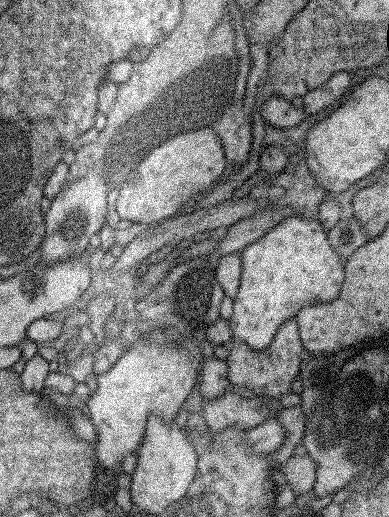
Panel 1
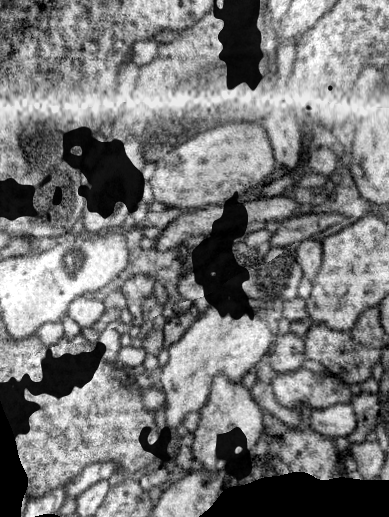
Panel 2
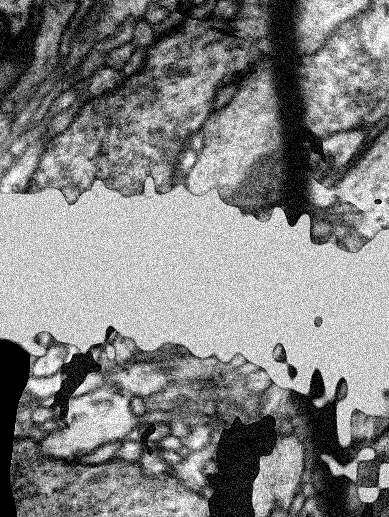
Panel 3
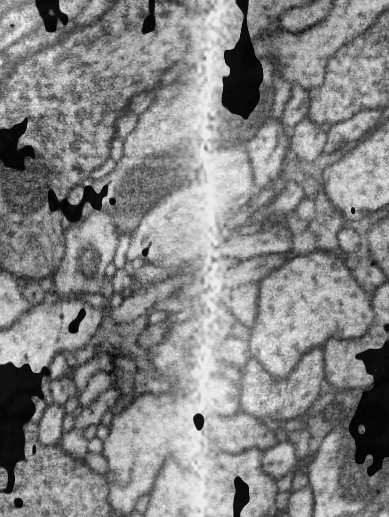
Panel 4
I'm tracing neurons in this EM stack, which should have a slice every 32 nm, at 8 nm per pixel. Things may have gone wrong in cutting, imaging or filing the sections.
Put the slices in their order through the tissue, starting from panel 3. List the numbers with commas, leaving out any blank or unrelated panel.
3, 4, 1, 2

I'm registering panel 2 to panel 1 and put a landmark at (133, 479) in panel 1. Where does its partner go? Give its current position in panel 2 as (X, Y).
(195, 438)

